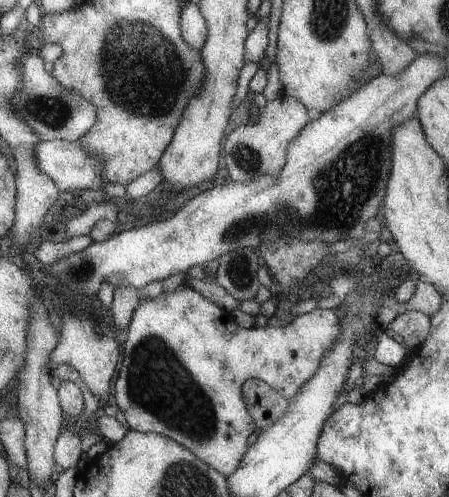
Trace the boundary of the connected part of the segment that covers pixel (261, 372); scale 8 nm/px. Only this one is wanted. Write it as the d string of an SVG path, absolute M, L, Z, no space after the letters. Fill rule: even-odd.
M178 285L171 293L160 293L154 300L140 300L140 303L133 311L129 324L127 325L127 336L123 342L123 358L119 372L117 372L117 379L113 382L113 392L116 400L116 406L121 412L128 424L129 429L141 432L154 432L180 444L183 448L192 452L198 459L201 459L207 466L220 472L224 477L234 471L238 466L239 459L247 450L247 436L253 432L256 424L253 422L252 416L244 405L244 400L241 396L241 385L247 379L257 379L265 381L269 388L277 391L281 396L287 400L300 390L303 384L308 381L320 365L321 357L324 356L325 351L329 351L336 343L337 337L340 335L340 328L338 327L338 312L332 309L316 308L301 316L295 317L290 323L285 326L273 327L271 325L254 326L249 329L239 327L233 321L231 313L226 309L219 308L214 303L205 299L200 293L191 288L191 286Z

